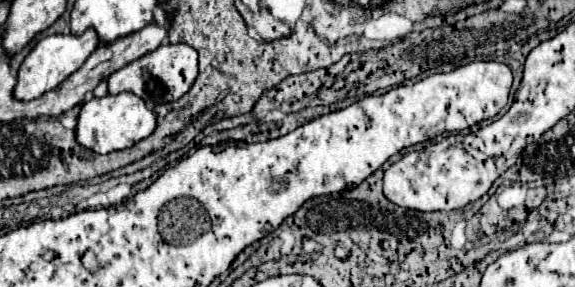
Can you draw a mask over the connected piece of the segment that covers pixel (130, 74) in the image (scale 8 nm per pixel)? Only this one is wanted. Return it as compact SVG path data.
M163 44L157 50L141 56L139 60L123 66L121 70L109 76L109 94L133 92L147 100L149 106L159 102L179 100L197 78L197 52L187 44Z

